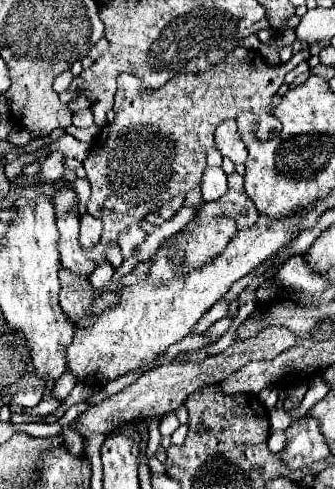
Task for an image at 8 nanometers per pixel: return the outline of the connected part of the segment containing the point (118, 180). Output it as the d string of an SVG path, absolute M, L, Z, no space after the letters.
M235 48L233 54L229 54L223 62L217 62L205 72L189 72L179 74L173 80L169 80L159 90L141 90L141 84L131 74L121 74L117 78L119 88L115 94L115 120L109 122L105 128L101 128L101 134L91 146L91 154L83 162L83 168L87 170L87 180L91 184L91 198L87 202L87 210L91 216L99 218L103 222L103 238L99 244L87 250L79 246L79 214L75 210L69 210L63 216L57 216L57 228L59 228L59 254L63 268L75 272L75 274L91 274L97 264L106 261L105 248L107 242L117 242L119 234L127 230L127 226L141 222L149 212L161 208L165 202L169 202L177 194L187 194L195 182L201 180L201 174L207 166L205 154L213 144L215 128L227 120L235 118L241 110L251 110L257 116L257 134L259 138L273 138L281 130L281 122L271 114L271 98L275 96L277 88L283 84L283 78L287 72L291 72L297 64L303 60L309 60L307 52L297 52L287 64L269 66L263 62L259 52Z

